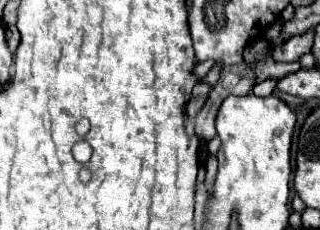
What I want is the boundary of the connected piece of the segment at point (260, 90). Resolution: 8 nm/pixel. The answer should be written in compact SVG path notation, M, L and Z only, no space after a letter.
M268 79L268 81L258 83L252 91L254 91L254 95L256 95L256 97L268 97L268 95L272 95L274 87L276 87L276 79Z

